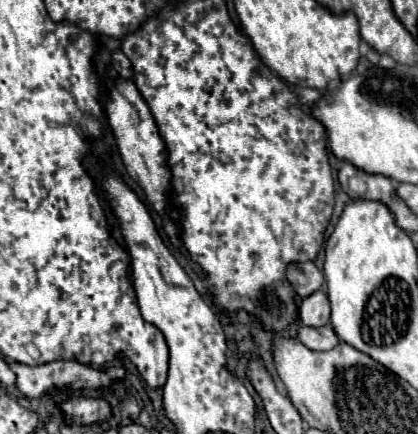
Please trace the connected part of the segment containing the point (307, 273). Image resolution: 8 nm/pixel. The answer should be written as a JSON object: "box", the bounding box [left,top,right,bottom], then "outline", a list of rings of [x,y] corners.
{"box":[288,261,324,299],"outline":[[[308,261],[308,263],[290,265],[288,281],[290,281],[292,289],[304,299],[322,287],[324,275],[322,275],[322,271],[318,271],[318,267],[312,261]]]}

